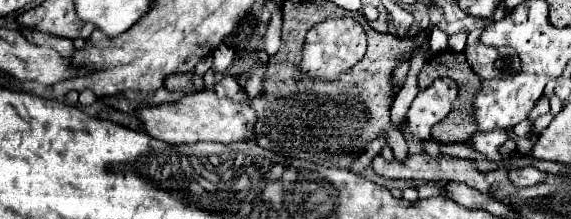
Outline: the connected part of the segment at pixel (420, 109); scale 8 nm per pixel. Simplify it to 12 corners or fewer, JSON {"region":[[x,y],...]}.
{"region":[[437,78],[415,96],[407,128],[419,140],[451,112],[451,78]]}

